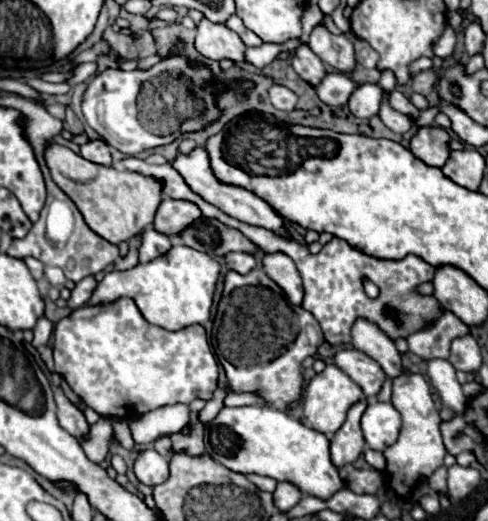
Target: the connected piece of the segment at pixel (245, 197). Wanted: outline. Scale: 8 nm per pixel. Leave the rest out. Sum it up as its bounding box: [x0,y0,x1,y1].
[172,148,292,240]

